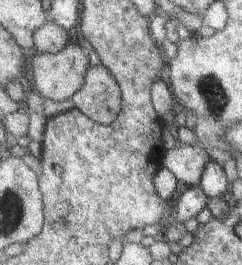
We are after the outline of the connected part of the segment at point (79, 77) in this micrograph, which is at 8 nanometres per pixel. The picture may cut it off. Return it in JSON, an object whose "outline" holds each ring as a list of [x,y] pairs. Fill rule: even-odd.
{"outline":[[[72,39],[60,52],[38,53],[31,57],[31,84],[43,99],[64,102],[84,86],[90,60],[82,48]]]}

